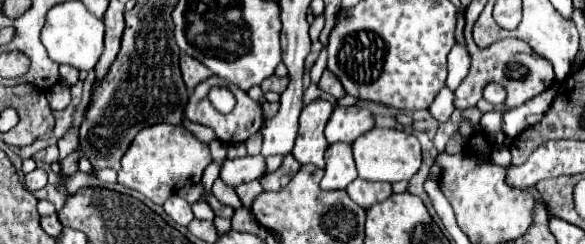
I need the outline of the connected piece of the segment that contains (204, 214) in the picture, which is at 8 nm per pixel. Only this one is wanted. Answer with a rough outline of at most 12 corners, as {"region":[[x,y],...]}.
{"region":[[204,200],[192,204],[194,216],[200,220],[214,220],[212,212]]}

